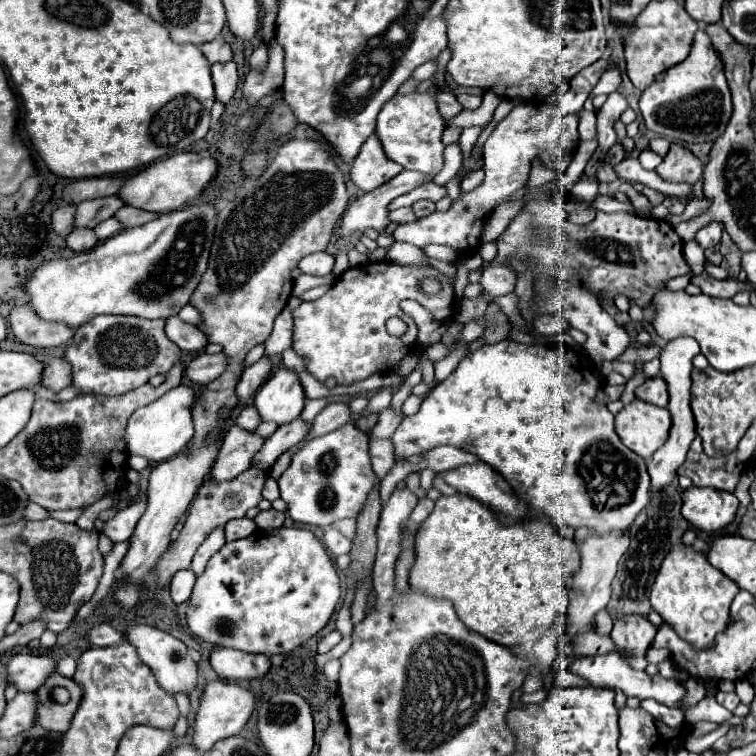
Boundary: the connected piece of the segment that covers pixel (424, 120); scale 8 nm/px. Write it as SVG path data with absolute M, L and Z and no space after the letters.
M427 89L427 91L413 91L407 95L395 95L391 97L379 117L377 117L377 131L375 135L379 137L385 155L403 165L403 169L413 169L413 171L423 171L423 173L439 173L443 167L443 141L441 133L445 129L445 121L439 115L437 101L435 101L437 89Z

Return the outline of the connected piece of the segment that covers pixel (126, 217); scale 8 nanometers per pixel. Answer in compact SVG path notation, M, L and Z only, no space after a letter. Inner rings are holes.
M125 205L125 207L121 207L113 217L123 225L123 229L127 229L127 227L131 229L131 227L135 227L135 225L139 227L139 225L143 225L143 223L155 219L155 213L141 211L141 209L135 209L135 207Z

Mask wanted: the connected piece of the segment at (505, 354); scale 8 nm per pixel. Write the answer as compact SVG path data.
M505 339L469 353L457 369L441 381L421 403L421 409L405 417L393 439L395 457L411 457L439 445L453 445L475 453L499 471L513 491L529 505L532 515L551 519L559 529L591 525L597 533L625 529L649 503L647 463L627 449L615 433L615 417L599 407L593 397L601 387L601 375L593 365L573 367L565 351L523 345Z

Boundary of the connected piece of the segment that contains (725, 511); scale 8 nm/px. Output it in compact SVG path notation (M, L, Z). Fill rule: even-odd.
M689 487L683 491L681 515L697 529L719 531L735 519L739 501L733 493L715 487Z

